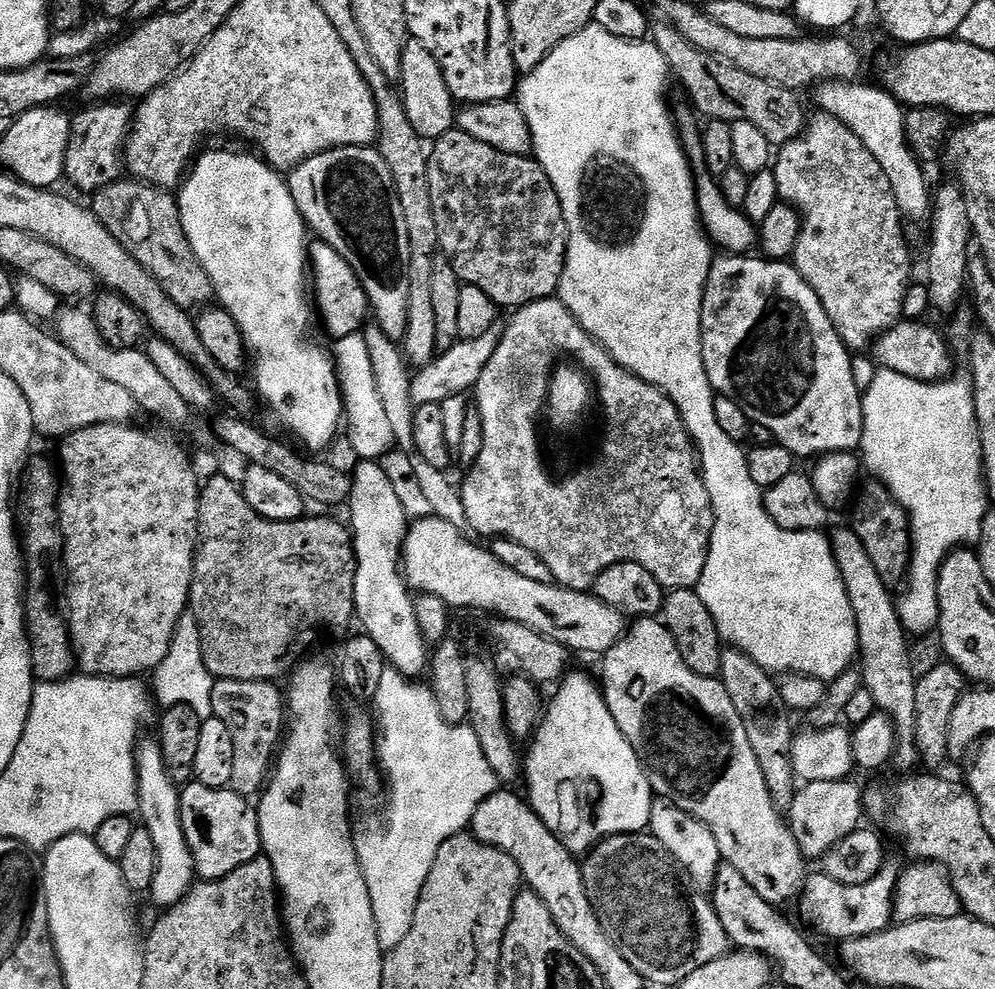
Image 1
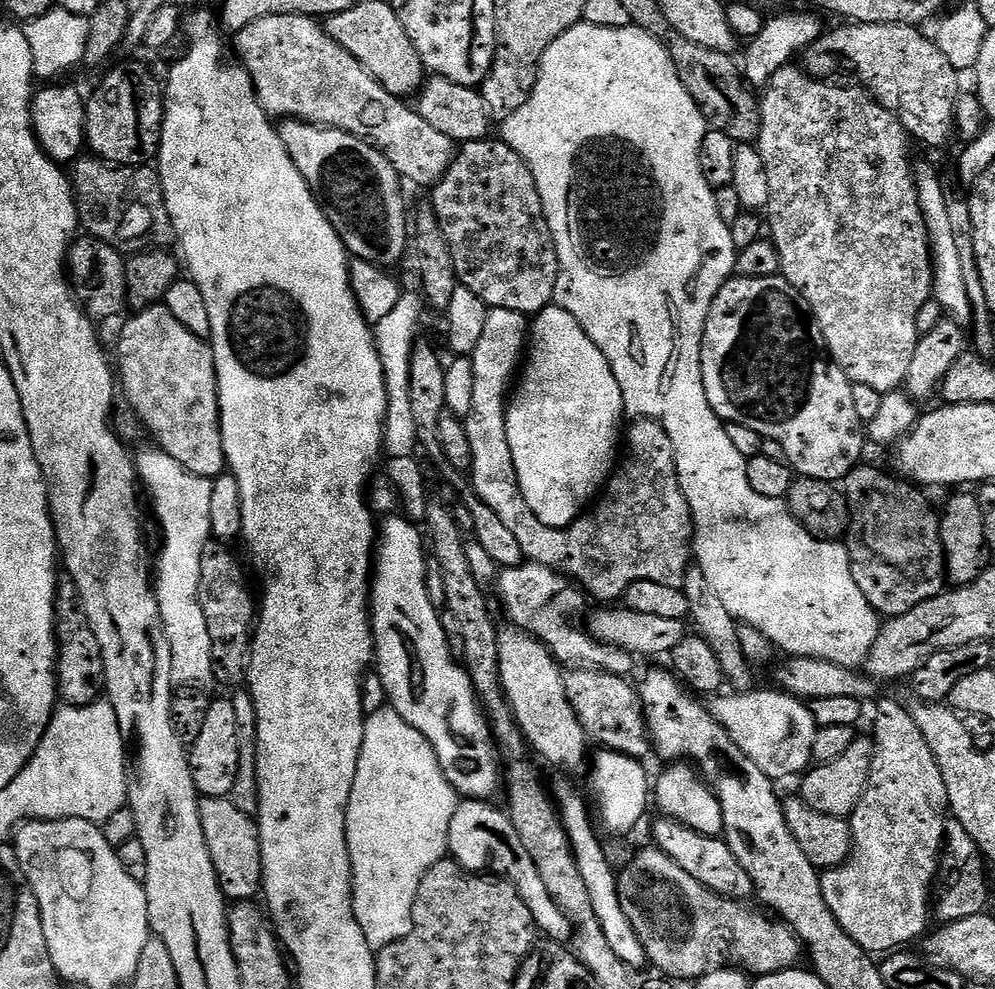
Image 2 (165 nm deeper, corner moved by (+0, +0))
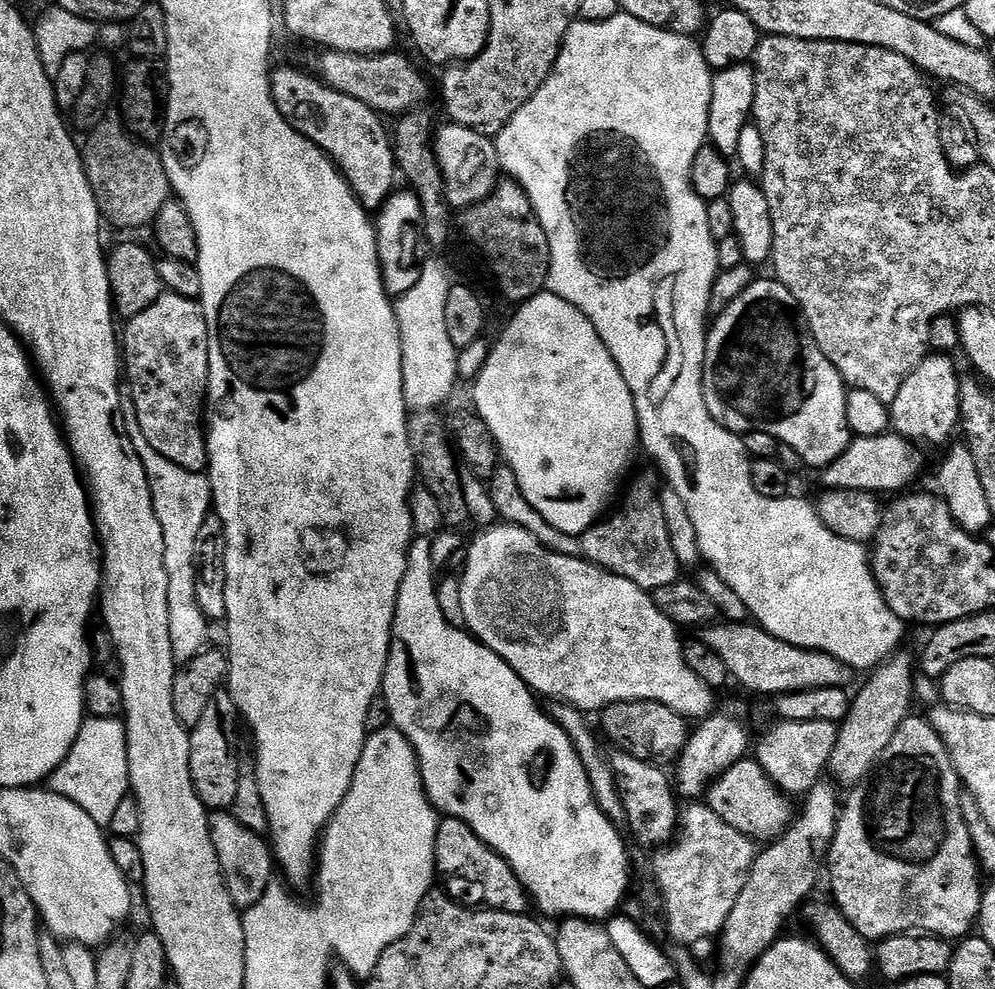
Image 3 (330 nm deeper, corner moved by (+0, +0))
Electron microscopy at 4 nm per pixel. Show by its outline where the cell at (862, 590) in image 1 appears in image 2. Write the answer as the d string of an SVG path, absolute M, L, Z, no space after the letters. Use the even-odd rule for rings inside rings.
M882 700L875 705L875 707L877 706L876 725L872 728L873 734L871 733L874 737L874 747L872 749L870 778L866 782L866 790L861 794L860 801L856 804L856 809L853 810L850 817L852 826L852 855L848 857L848 861L844 864L838 865L837 868L827 869L820 877L820 889L826 898L826 906L830 906L834 918L842 926L842 930L846 930L846 934L850 934L850 938L854 938L854 942L858 942L858 946L862 946L865 952L869 954L877 954L876 952L892 954L908 946L911 940L918 939L917 941L919 941L929 931L930 893L933 891L934 881L938 876L938 861L942 855L946 839L946 823L944 824L944 819L949 819L950 816L948 791L946 790L946 782L942 778L942 770L938 766L938 762L934 758L934 754L930 750L926 738L922 734L922 730L918 730L918 722L912 717L911 711L907 707L903 708L898 701Z

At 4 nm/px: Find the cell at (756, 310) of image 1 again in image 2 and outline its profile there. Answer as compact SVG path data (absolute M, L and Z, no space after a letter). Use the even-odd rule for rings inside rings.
M733 275L712 299L710 314L706 318L700 351L702 382L716 415L728 424L750 426L750 430L765 440L778 442L793 473L815 480L840 482L861 463L866 424L854 408L852 381L843 368L830 366L827 351L818 343L814 332L812 337L811 331L801 297L783 275L766 278Z

